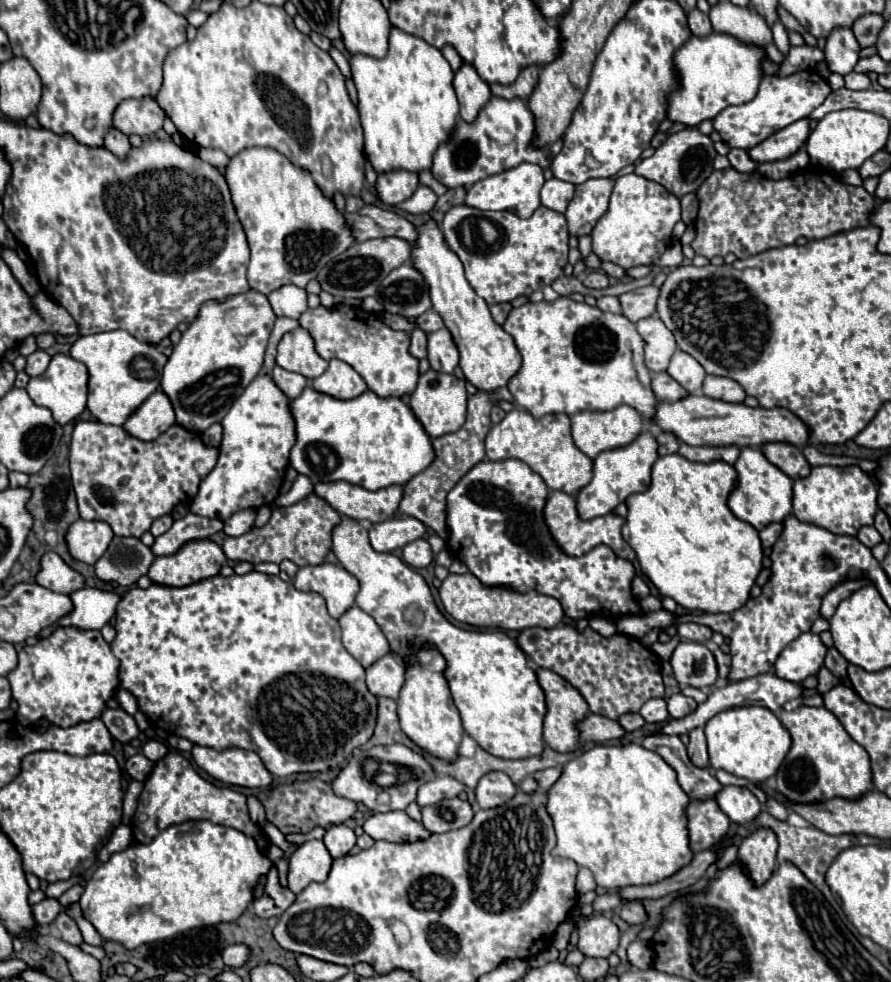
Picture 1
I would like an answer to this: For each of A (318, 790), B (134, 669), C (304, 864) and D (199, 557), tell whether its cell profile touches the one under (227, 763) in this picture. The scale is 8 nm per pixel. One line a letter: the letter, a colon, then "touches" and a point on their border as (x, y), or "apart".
A: touches (267, 786)
B: touches (241, 748)
C: apart
D: apart

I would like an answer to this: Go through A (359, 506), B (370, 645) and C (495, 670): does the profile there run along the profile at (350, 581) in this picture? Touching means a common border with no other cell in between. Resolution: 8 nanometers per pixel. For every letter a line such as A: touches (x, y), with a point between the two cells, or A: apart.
A: apart
B: touches (345, 610)
C: touches (354, 576)

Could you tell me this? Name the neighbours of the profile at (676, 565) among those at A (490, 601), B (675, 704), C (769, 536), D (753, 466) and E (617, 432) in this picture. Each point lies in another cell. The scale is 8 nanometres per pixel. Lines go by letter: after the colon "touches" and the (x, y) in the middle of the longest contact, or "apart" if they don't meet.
A: apart
B: apart
C: touches (760, 540)
D: touches (730, 508)
E: apart

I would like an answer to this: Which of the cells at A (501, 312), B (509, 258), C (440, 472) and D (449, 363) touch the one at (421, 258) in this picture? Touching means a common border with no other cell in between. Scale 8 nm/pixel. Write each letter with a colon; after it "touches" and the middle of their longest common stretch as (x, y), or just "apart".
A: touches (492, 317)
B: touches (462, 266)
C: touches (493, 390)
D: touches (454, 342)

